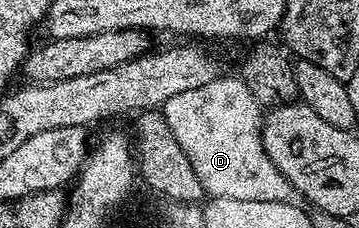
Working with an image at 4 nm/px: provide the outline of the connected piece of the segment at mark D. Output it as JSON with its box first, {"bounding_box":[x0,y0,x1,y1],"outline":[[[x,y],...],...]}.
{"bounding_box":[163,76,294,201],"outline":[[[218,76],[203,88],[179,92],[165,102],[163,113],[210,199],[294,201],[293,185],[271,164],[271,156],[263,148],[263,107],[240,76]]]}

